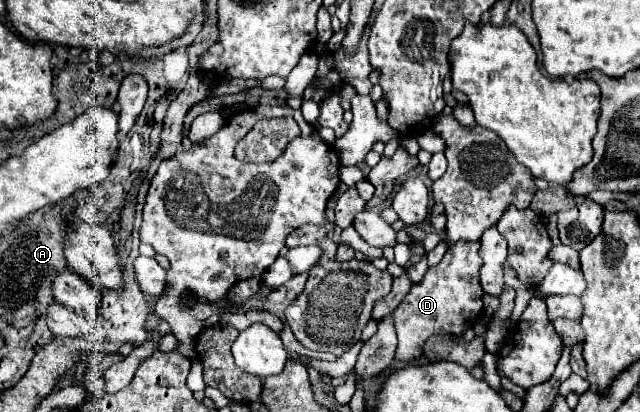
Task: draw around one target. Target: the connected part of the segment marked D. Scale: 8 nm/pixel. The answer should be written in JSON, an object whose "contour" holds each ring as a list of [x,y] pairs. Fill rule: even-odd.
{"contour":[[[464,241],[466,247],[448,247],[444,259],[436,265],[430,267],[422,279],[422,283],[414,285],[408,295],[404,297],[404,301],[400,303],[400,307],[390,315],[394,321],[394,329],[398,335],[398,347],[396,347],[396,361],[412,361],[418,359],[424,351],[424,343],[428,337],[432,335],[454,335],[454,337],[462,337],[468,329],[472,329],[472,325],[478,321],[478,317],[482,315],[482,285],[478,281],[478,269],[482,267],[482,257],[478,255],[478,241],[470,243]]]}

